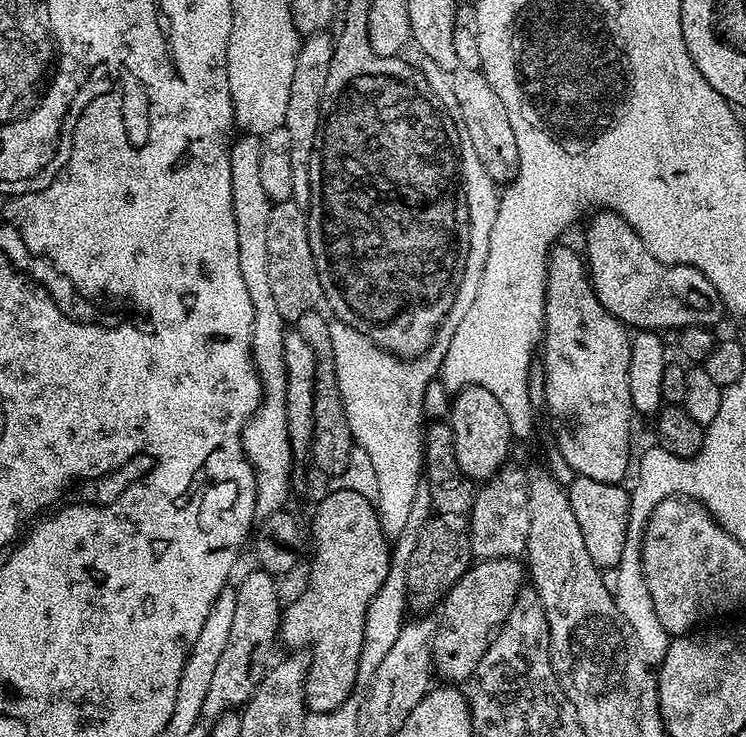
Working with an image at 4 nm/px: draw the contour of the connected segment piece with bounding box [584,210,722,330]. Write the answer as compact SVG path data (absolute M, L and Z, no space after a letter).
M600 210L600 213L588 224L588 233L584 236L584 244L588 247L588 252L586 251L586 263L588 265L588 274L592 278L592 289L596 291L598 302L602 302L605 310L617 316L625 325L631 326L636 330L665 330L664 328L679 330L693 326L716 326L716 323L719 322L722 305L719 299L717 299L714 286L704 277L704 273L697 271L696 268L690 268L685 264L663 264L661 260L654 258L654 254L650 254L650 250L645 246L644 240L638 236L630 226L630 222L626 222L619 212L615 210Z

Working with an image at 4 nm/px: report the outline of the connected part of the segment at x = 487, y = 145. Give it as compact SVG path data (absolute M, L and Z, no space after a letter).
M458 74L452 76L454 98L458 98L458 110L462 110L462 123L470 134L470 143L478 158L486 166L486 174L496 180L497 185L504 186L515 180L520 169L518 142L514 142L514 130L510 127L510 114L502 106L502 98L494 94L494 86L482 74Z

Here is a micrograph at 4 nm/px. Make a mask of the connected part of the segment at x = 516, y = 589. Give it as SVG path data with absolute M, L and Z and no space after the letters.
M516 558L507 560L481 560L469 566L458 582L444 596L438 605L440 617L435 617L434 631L432 633L432 667L444 682L464 682L475 670L482 654L488 649L490 637L494 632L494 625L507 618L512 604L516 601L516 595L521 592L520 563Z

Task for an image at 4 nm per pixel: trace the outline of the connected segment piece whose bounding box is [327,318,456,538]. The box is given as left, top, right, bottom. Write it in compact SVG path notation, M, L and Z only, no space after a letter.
M329 319L328 329L330 342L327 347L332 351L330 359L336 371L338 390L342 394L346 422L350 422L353 441L370 454L374 474L378 474L378 494L374 503L376 514L380 517L380 531L385 537L394 538L402 534L414 494L418 494L418 486L422 482L425 468L422 431L426 420L424 395L428 383L437 379L450 338L454 338L456 320L445 320L423 356L409 360L392 356L373 340L354 330L354 326L346 326L346 322L341 320Z

